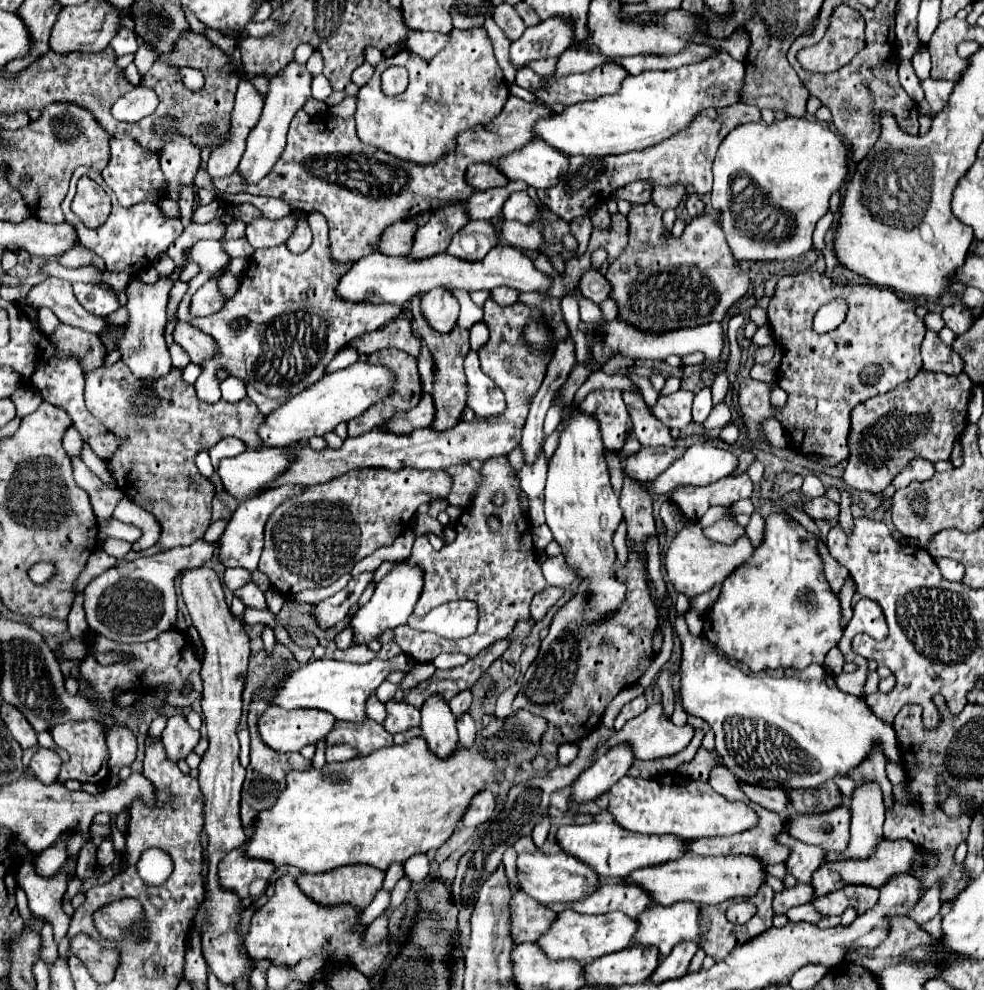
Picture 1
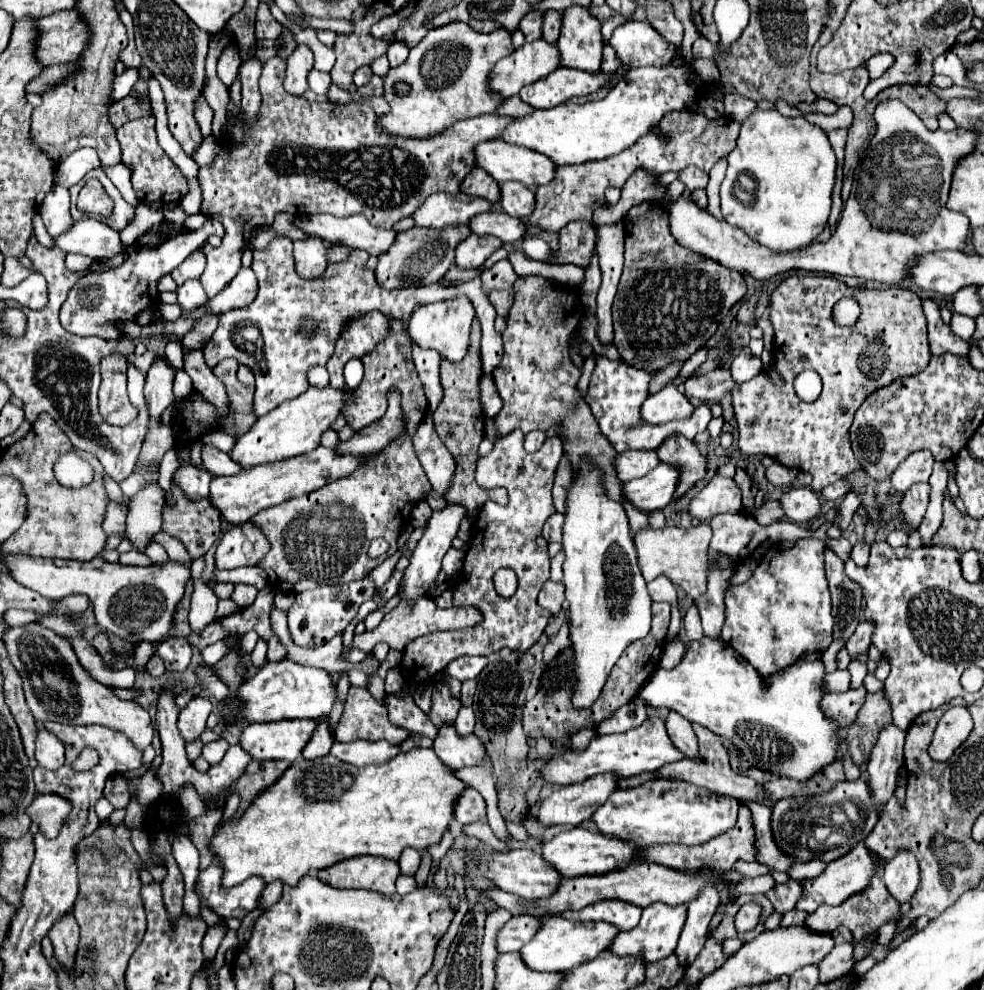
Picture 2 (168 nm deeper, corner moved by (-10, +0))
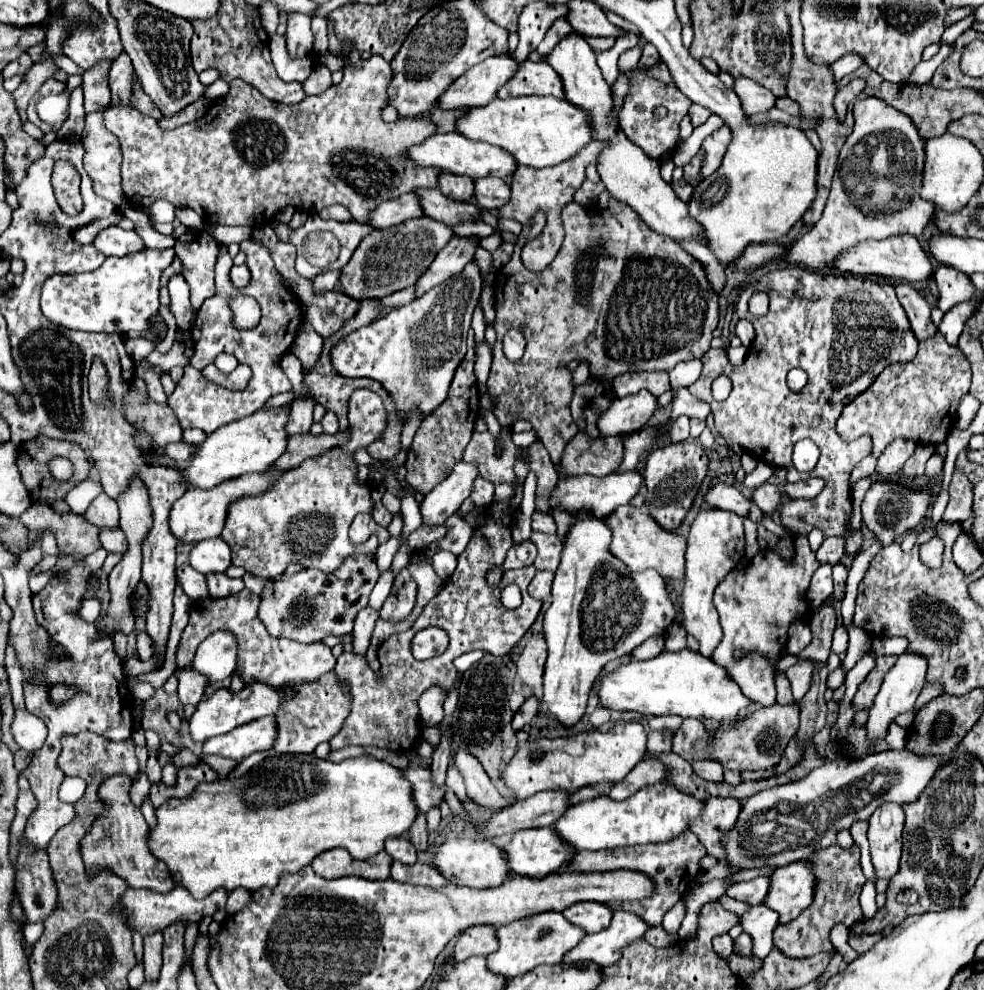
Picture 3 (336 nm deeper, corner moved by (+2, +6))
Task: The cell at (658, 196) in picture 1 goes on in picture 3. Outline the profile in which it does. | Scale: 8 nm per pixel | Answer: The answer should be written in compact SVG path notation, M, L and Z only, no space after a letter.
M701 147L699 153L691 159L691 163L683 167L683 171L685 171L685 173L683 173L683 179L685 179L689 185L693 185L693 187L701 181L701 167L703 167L703 161L705 161L705 149Z

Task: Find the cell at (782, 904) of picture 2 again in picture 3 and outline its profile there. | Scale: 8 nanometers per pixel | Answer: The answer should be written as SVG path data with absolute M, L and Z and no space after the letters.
M755 877L751 881L745 881L745 883L737 883L737 885L731 885L725 893L733 899L739 899L739 901L745 901L749 905L761 905L763 903L763 897L767 895L767 877Z

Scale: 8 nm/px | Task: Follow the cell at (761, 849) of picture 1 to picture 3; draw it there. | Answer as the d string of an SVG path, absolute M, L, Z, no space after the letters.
M683 831L679 837L665 843L649 843L649 845L633 845L627 849L605 849L599 853L575 853L571 861L563 865L561 871L577 871L577 873L593 873L593 871L615 871L615 869L631 869L647 875L655 889L651 897L643 901L609 901L607 907L611 911L629 911L643 919L647 925L661 925L663 915L681 899L681 891L701 873L699 859L705 857L707 851L699 845L699 839L691 831Z

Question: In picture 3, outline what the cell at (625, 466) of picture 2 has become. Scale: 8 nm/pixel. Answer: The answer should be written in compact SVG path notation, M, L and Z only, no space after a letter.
M577 431L577 435L567 443L561 459L559 471L563 475L609 475L619 467L623 459L623 437L607 437L593 441L585 431Z

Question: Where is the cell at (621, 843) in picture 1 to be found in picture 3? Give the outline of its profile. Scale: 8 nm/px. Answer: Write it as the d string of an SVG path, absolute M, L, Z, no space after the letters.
M543 827L515 833L513 839L501 847L501 853L511 873L545 877L557 873L575 855L575 849L563 849L563 845L555 841L551 827Z

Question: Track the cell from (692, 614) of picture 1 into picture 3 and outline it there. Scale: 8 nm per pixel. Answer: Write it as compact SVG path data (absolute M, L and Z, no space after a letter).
M623 505L615 511L611 511L603 521L613 533L609 551L617 559L621 559L631 571L655 569L667 581L683 579L683 573L685 573L685 557L683 555L685 555L685 547L687 547L687 541L683 535L667 533L665 529L659 529L659 525L655 525L655 521L651 521L651 515L647 511L641 511L633 505Z

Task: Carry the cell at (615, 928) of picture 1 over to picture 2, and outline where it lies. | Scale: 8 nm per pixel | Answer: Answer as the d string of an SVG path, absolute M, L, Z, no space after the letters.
M553 915L547 921L543 919L543 925L535 939L521 949L521 957L535 971L571 971L581 963L607 953L617 935L619 927L605 921L569 921Z

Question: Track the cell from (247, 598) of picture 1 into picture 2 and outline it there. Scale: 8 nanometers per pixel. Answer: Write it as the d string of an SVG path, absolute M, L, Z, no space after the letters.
M243 583L235 585L235 591L233 591L233 595L231 595L231 599L233 599L239 607L247 607L247 603L255 601L255 597L257 597L257 587L253 587L253 585L243 585Z

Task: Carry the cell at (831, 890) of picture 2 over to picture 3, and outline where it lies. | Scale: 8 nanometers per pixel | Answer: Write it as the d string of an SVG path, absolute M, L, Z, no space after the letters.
M799 861L773 869L769 875L769 893L763 905L779 913L779 923L793 921L813 901L815 875L809 863Z

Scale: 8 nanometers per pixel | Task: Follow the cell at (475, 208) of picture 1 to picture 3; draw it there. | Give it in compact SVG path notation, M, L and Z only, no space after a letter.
M405 193L399 195L397 199L389 199L377 205L369 213L367 225L371 225L373 229L387 229L413 217L423 217L423 213L419 213L419 205L415 205L415 197L411 197L411 193Z

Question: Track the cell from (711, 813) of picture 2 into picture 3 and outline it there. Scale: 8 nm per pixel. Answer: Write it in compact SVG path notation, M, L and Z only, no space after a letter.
M655 783L639 789L627 801L613 801L607 795L571 805L553 825L555 833L577 851L601 851L617 849L639 843L659 843L671 841L681 831L687 829L687 823L703 811L703 801L677 793L671 783Z

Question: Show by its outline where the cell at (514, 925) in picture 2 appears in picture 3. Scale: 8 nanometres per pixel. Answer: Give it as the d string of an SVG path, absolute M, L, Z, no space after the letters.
M477 925L473 929L465 929L461 937L457 939L449 961L451 963L461 963L473 955L489 955L495 951L495 929L491 925Z

